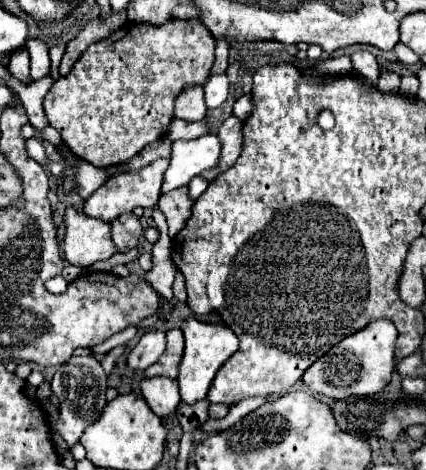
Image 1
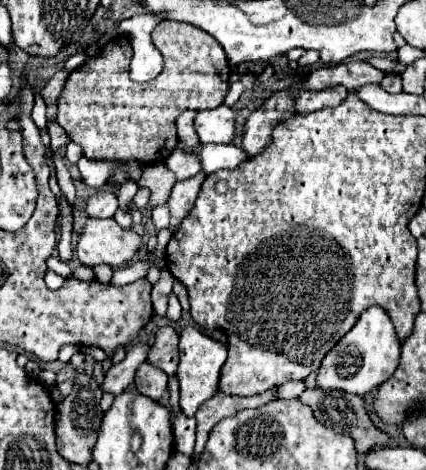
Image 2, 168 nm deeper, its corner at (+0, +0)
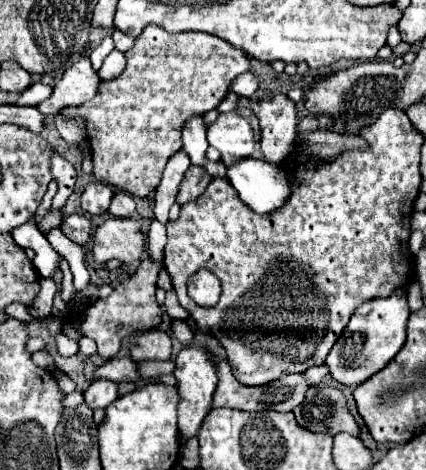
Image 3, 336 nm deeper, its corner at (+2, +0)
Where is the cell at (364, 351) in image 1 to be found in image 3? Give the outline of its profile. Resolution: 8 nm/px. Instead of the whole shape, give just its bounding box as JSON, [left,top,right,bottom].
[325,290,409,388]

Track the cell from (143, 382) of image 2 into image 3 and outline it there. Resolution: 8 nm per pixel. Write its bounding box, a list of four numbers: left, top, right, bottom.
[95,358,139,382]

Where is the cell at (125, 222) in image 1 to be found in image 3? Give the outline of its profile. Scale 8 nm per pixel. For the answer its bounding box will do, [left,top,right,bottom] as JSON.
[109,192,135,218]

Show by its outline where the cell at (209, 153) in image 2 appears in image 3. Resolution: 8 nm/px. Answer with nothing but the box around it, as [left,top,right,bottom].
[227,160,289,214]

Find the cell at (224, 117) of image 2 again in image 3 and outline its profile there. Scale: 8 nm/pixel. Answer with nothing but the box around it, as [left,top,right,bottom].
[207,110,253,166]

